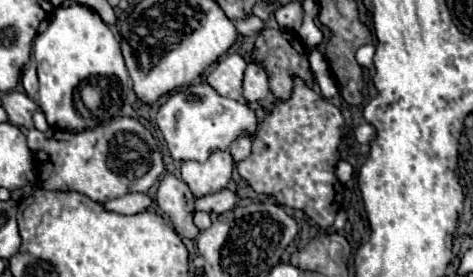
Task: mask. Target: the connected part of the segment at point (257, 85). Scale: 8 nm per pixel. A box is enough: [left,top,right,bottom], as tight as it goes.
[242,64,268,102]

